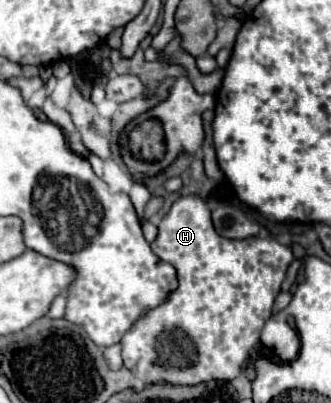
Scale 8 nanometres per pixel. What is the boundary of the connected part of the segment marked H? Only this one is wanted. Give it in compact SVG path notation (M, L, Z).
M198 196L178 198L170 212L158 224L158 238L152 242L154 254L172 264L178 272L178 288L170 298L142 316L122 338L124 366L146 384L170 382L170 384L200 384L208 380L232 380L242 372L252 352L260 346L260 330L272 314L274 298L280 292L284 274L294 260L292 250L282 246L272 236L268 238L244 238L228 240L216 234L210 210Z

